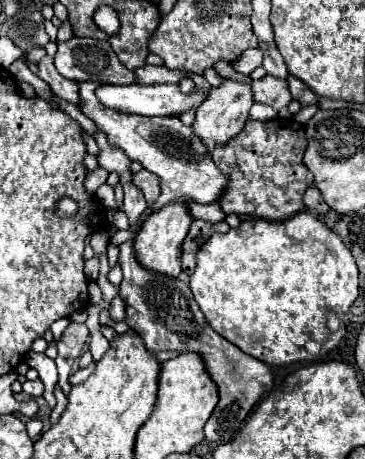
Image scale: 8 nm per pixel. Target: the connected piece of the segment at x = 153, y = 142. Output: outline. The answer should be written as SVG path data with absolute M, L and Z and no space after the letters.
M98 81L80 83L82 111L90 119L94 119L98 129L102 129L110 137L112 145L124 149L124 153L130 159L140 161L144 165L144 169L158 175L160 183L162 183L162 193L160 193L158 201L154 201L154 205L150 205L142 213L138 225L148 215L152 215L156 209L162 209L170 201L188 199L188 201L196 201L196 203L214 203L218 199L220 191L226 185L226 177L216 169L212 159L206 155L204 145L192 135L190 127L184 127L178 117L140 117L140 115L126 117L122 113L106 109L94 95L94 89L98 85L100 85Z

